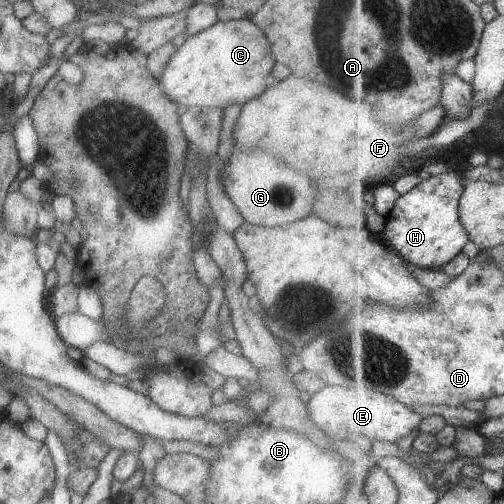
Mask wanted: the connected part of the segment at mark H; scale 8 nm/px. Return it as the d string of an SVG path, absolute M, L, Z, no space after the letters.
M452 170L431 175L421 181L397 199L393 210L381 224L381 239L409 264L426 269L443 269L448 262L464 252L470 241L465 225L461 224L460 215L460 200L465 188L462 173Z

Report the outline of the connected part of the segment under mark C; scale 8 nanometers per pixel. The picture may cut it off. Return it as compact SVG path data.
M247 17L225 22L217 20L205 30L193 36L187 36L187 39L176 50L177 52L173 53L163 68L158 83L165 96L176 103L180 110L192 106L222 109L232 104L243 106L247 100L257 98L267 88L265 79L275 65L275 60L269 52L267 36Z

